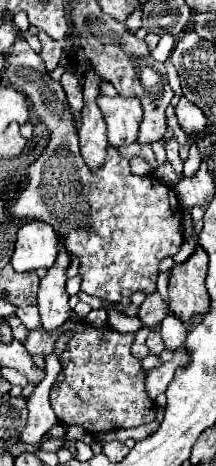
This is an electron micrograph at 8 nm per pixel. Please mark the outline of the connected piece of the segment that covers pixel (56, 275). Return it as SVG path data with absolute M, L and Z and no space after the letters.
M60 248L56 264L52 268L48 268L48 274L40 280L38 310L42 316L42 326L48 332L58 330L70 316L68 294L64 290L64 284L66 284L64 268L68 264L70 264L70 256L68 256L68 252L64 252L64 248Z

